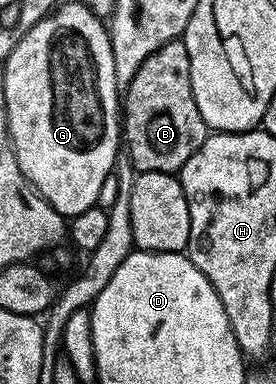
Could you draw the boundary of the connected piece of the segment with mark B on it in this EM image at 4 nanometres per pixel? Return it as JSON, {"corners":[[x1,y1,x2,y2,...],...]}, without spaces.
{"corners":[[182,39,171,40,156,50,151,57,145,58,143,65,133,75,133,80,121,96,121,140,125,153,131,159,136,173,169,172,178,173,185,162,204,144,208,138,207,123,193,102,193,86,189,78,189,54]]}

